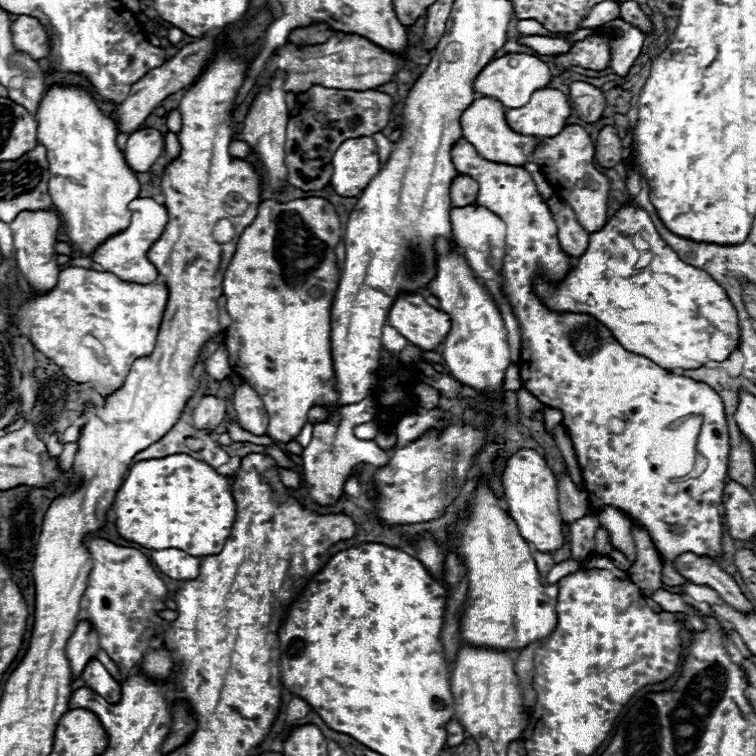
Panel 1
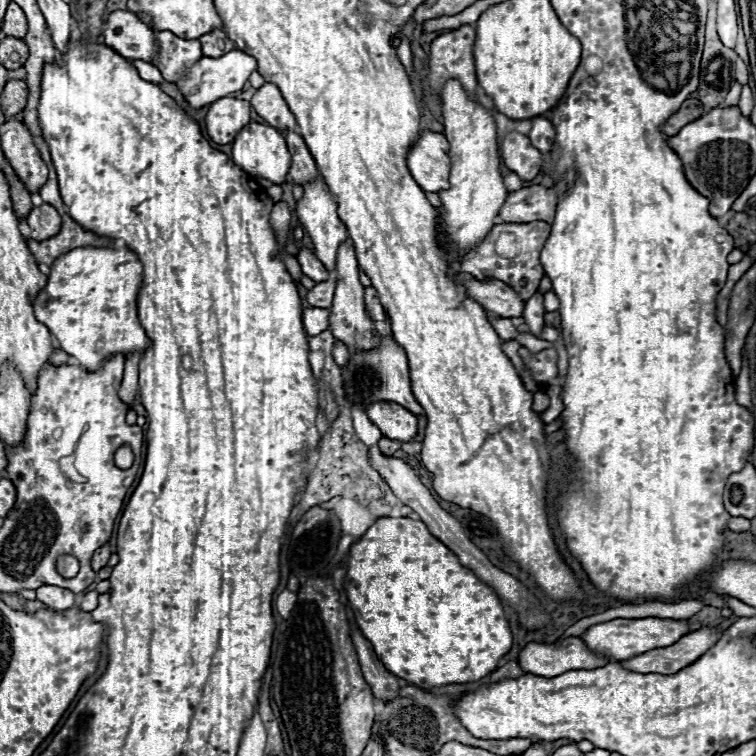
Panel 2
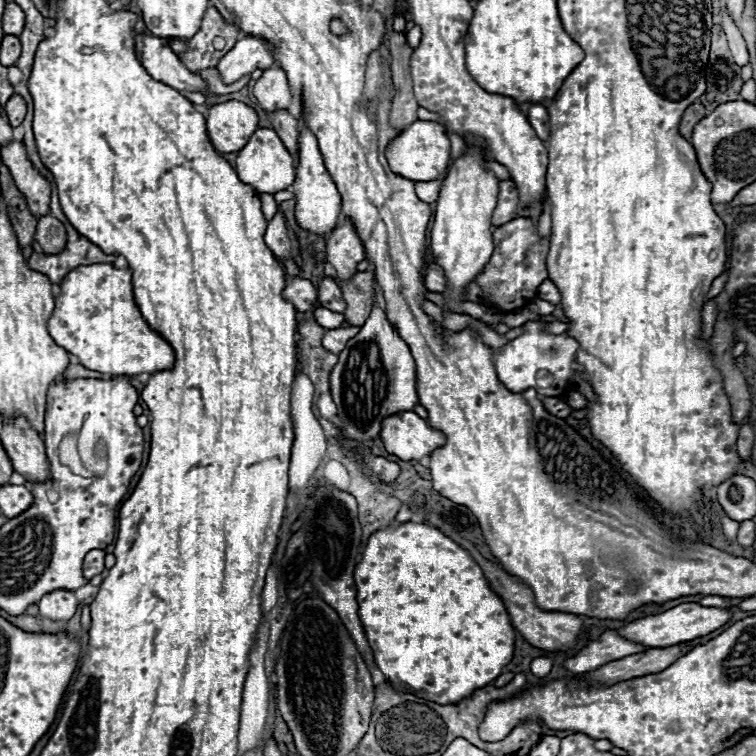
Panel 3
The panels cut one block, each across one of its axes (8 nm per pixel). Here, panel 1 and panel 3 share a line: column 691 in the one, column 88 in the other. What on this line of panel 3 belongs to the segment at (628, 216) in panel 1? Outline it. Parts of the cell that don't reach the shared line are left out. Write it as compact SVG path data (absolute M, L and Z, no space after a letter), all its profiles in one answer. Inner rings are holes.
M88 264L70 270L64 280L60 282L62 296L54 298L54 312L46 322L50 336L56 340L58 346L68 350L70 354L78 356L80 364L88 370L96 370L102 374L112 376L136 376L136 374L152 374L156 370L172 368L174 352L170 344L156 334L146 320L142 318L134 296L132 296L132 270L130 268L116 268L114 264Z

